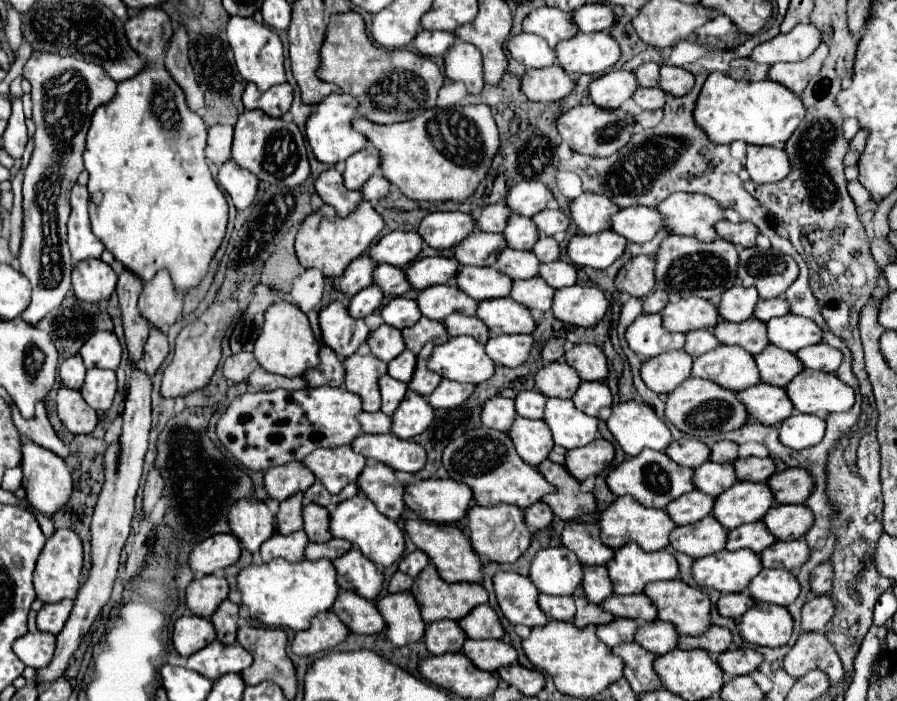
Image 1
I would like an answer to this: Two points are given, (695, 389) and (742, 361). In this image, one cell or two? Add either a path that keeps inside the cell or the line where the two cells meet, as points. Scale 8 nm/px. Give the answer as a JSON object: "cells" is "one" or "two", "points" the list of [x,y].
{"cells":"two","points":[[692,377],[711,380],[711,382],[717,383],[723,388],[737,391]]}

